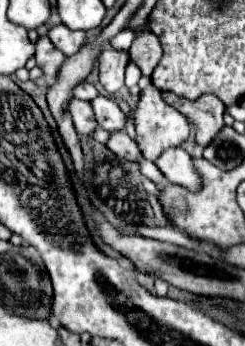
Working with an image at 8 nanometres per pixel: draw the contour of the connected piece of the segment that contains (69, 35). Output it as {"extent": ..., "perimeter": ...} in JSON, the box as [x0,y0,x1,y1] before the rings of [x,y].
{"extent":[48,24,86,56],"perimeter":[[[58,24],[54,26],[50,32],[48,32],[48,38],[52,40],[52,44],[62,50],[66,56],[74,56],[82,44],[84,44],[84,38],[86,38],[86,32],[74,32],[70,28],[66,28],[64,24]]]}

